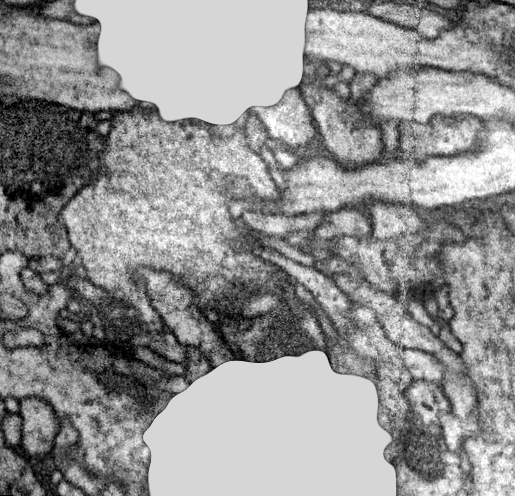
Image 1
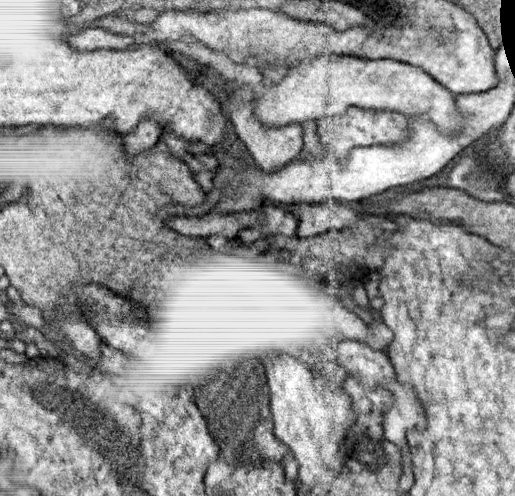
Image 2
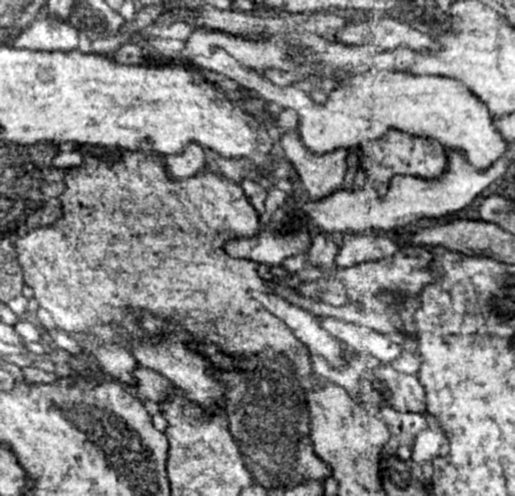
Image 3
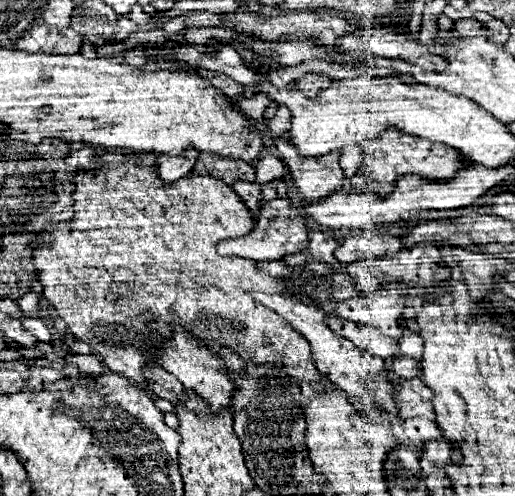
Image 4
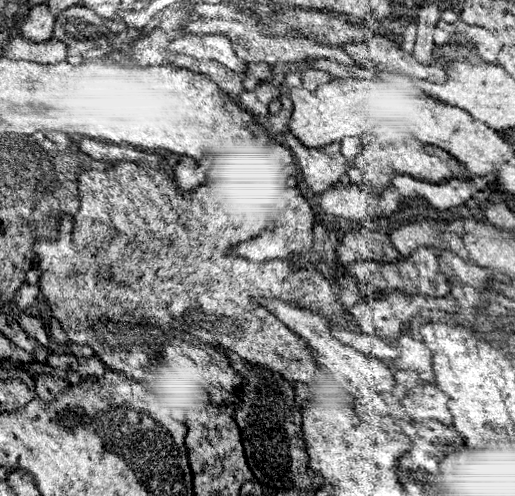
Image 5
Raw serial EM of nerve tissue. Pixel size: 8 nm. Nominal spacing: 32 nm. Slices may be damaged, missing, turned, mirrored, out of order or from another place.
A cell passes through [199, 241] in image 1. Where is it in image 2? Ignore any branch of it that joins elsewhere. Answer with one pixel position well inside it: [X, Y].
[92, 215]

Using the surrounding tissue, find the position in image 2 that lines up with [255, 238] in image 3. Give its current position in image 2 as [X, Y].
[206, 214]

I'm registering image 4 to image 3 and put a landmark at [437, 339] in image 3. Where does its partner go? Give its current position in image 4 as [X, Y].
[440, 341]

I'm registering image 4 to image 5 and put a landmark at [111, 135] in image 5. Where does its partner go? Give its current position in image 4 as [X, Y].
[110, 140]

